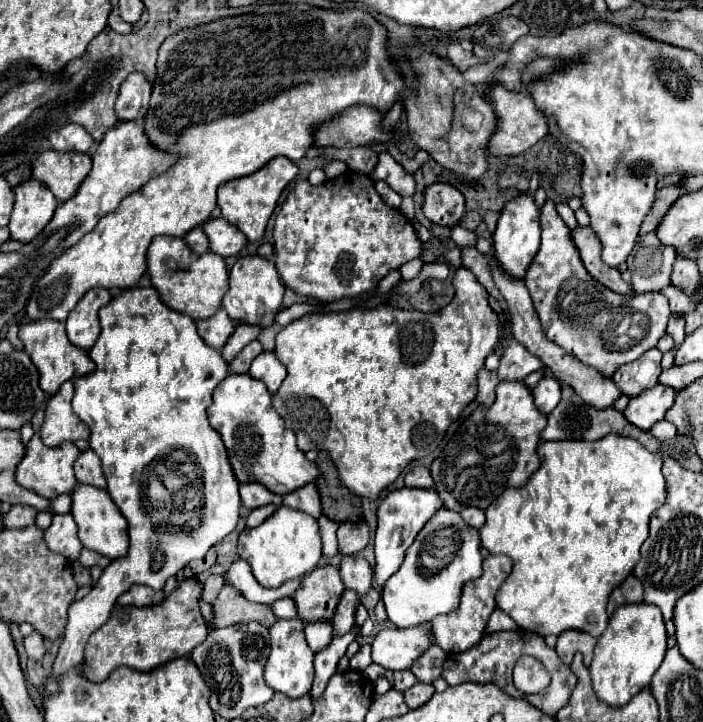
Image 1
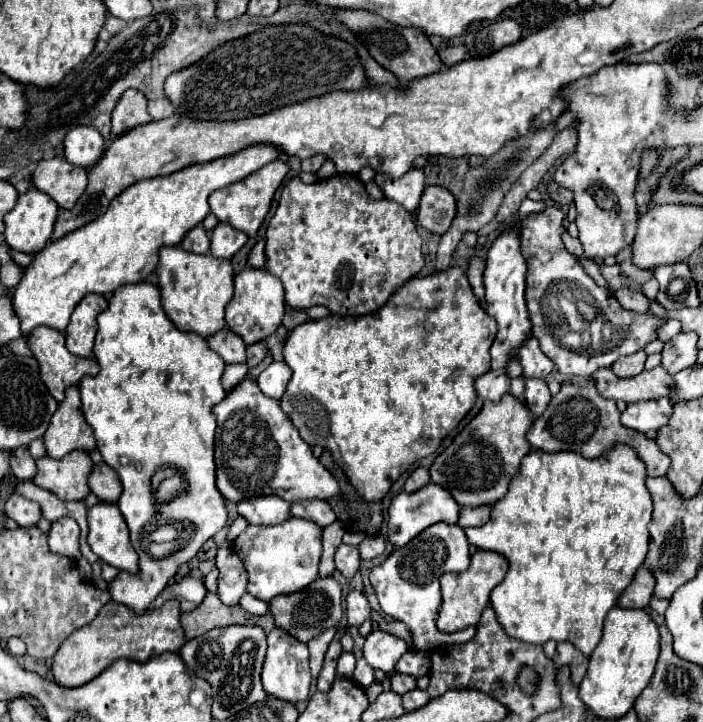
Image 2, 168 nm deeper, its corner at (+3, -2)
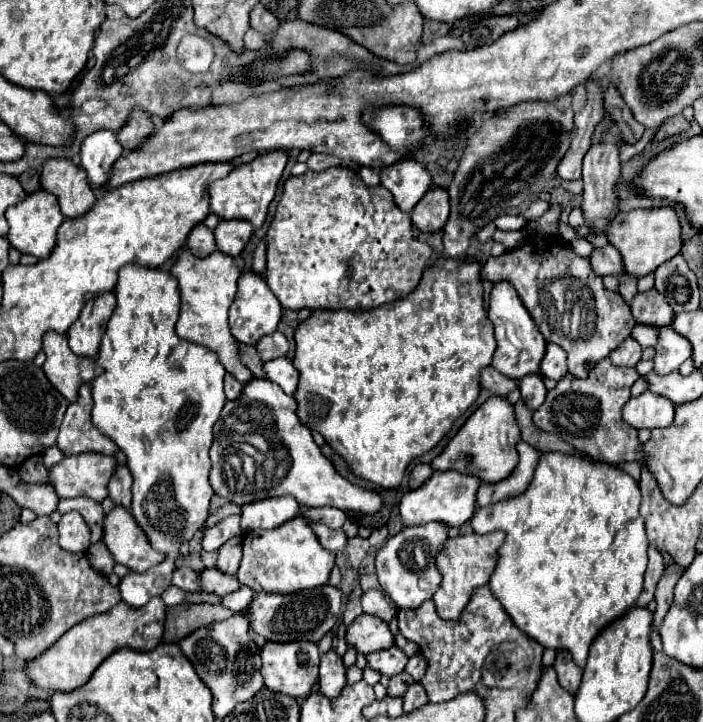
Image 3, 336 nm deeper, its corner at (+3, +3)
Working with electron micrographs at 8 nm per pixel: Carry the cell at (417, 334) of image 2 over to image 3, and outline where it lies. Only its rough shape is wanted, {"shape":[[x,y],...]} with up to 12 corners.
{"shape":[[477,261],[295,331],[297,415],[399,487],[495,353]]}

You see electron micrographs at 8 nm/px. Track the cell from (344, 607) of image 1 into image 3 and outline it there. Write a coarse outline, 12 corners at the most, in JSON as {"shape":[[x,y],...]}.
{"shape":[[381,591],[361,595],[363,613],[387,623],[397,615]]}

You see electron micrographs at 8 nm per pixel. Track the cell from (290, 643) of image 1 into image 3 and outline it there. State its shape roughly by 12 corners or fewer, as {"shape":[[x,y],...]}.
{"shape":[[267,641],[261,675],[267,689],[307,697],[319,673],[311,641]]}

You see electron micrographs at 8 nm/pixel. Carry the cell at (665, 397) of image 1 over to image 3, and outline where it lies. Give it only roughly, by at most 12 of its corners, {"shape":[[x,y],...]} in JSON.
{"shape":[[655,393],[631,397],[625,423],[635,429],[669,427],[675,405]]}

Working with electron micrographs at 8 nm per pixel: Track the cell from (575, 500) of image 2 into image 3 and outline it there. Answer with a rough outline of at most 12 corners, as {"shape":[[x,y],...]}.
{"shape":[[545,451],[489,581],[579,667],[643,589],[639,483]]}

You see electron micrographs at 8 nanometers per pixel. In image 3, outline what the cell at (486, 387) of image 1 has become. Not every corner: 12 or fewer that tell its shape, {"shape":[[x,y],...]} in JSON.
{"shape":[[491,369],[481,371],[481,387],[507,397],[517,387],[513,379]]}

